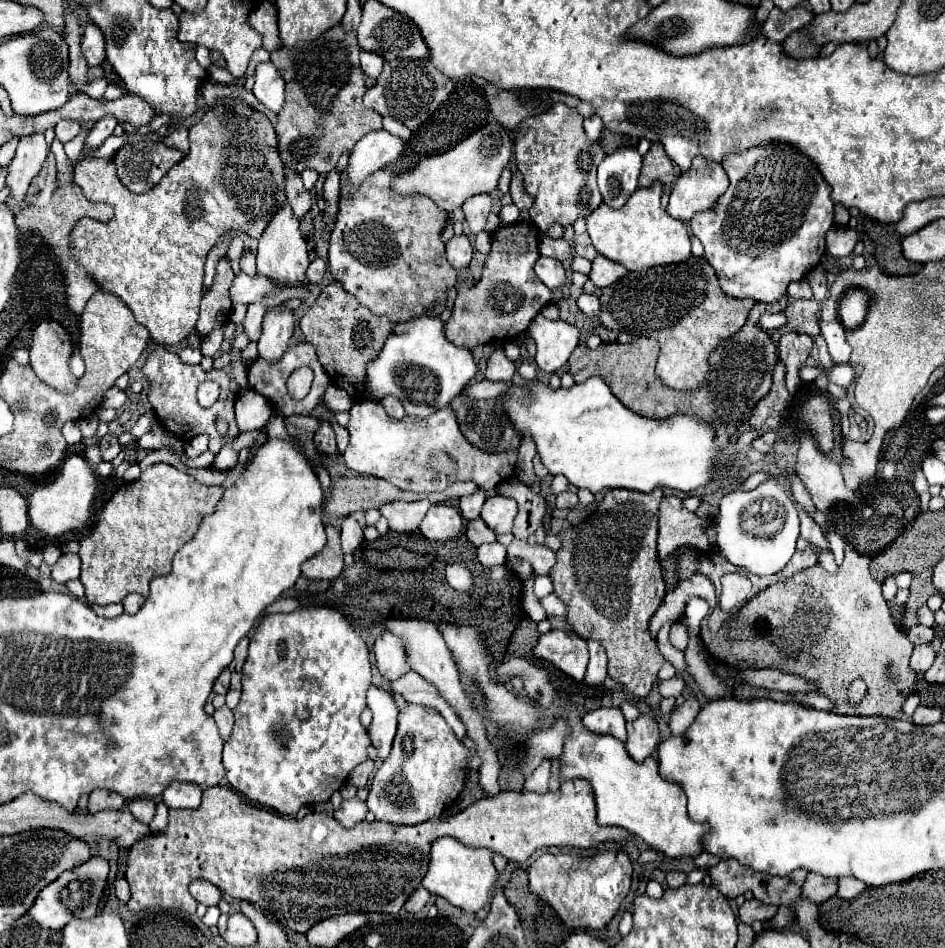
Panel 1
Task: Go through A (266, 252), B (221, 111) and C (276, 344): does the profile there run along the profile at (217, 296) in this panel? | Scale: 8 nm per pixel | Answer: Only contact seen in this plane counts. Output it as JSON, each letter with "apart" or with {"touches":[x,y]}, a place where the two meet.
{"A":"apart","B":{"touches":[199,311]},"C":"apart"}

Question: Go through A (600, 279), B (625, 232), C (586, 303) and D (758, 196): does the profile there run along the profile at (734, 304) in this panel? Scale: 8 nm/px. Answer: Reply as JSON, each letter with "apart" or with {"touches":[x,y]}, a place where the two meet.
{"A":{"touches":[613,282]},"B":{"touches":[660,265]},"C":{"touches":[599,304]},"D":{"touches":[720,287]}}

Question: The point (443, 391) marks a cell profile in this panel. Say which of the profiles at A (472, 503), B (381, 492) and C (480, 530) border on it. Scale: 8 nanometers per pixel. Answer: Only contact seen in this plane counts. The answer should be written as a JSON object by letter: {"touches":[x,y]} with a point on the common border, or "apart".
{"A":"apart","B":"apart","C":"apart"}

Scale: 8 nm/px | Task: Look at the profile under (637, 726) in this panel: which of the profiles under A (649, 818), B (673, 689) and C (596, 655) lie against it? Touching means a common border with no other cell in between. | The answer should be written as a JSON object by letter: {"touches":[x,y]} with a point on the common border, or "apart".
{"A":{"touches":[632,757]},"B":"apart","C":"apart"}

